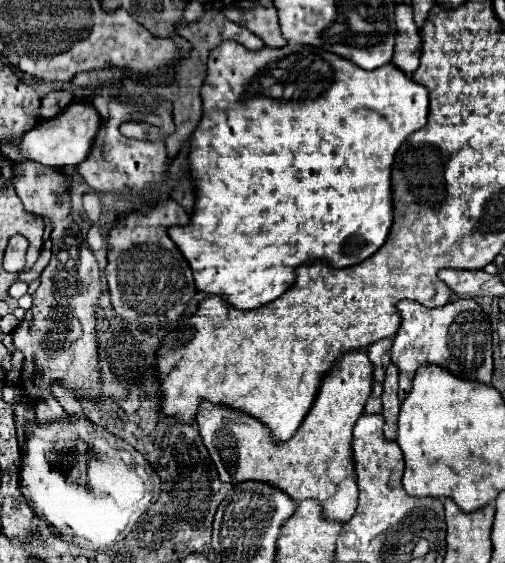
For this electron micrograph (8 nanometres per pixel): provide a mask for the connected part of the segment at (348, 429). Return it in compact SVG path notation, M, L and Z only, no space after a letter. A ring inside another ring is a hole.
M353 350L339 358L337 366L331 370L331 376L325 376L325 382L319 388L319 394L313 402L313 408L305 416L303 424L297 428L297 432L287 442L273 442L269 430L255 418L225 408L215 406L209 402L203 402L199 408L197 424L199 434L203 438L205 448L209 450L209 456L217 468L217 474L223 482L247 482L247 480L259 480L267 482L279 490L283 490L289 498L295 502L313 498L323 506L323 518L335 520L335 522L347 522L353 512L357 510L357 480L353 476L353 460L349 460L349 436L353 432L353 426L357 418L363 414L365 400L369 398L373 384L373 364L367 358L365 350Z

